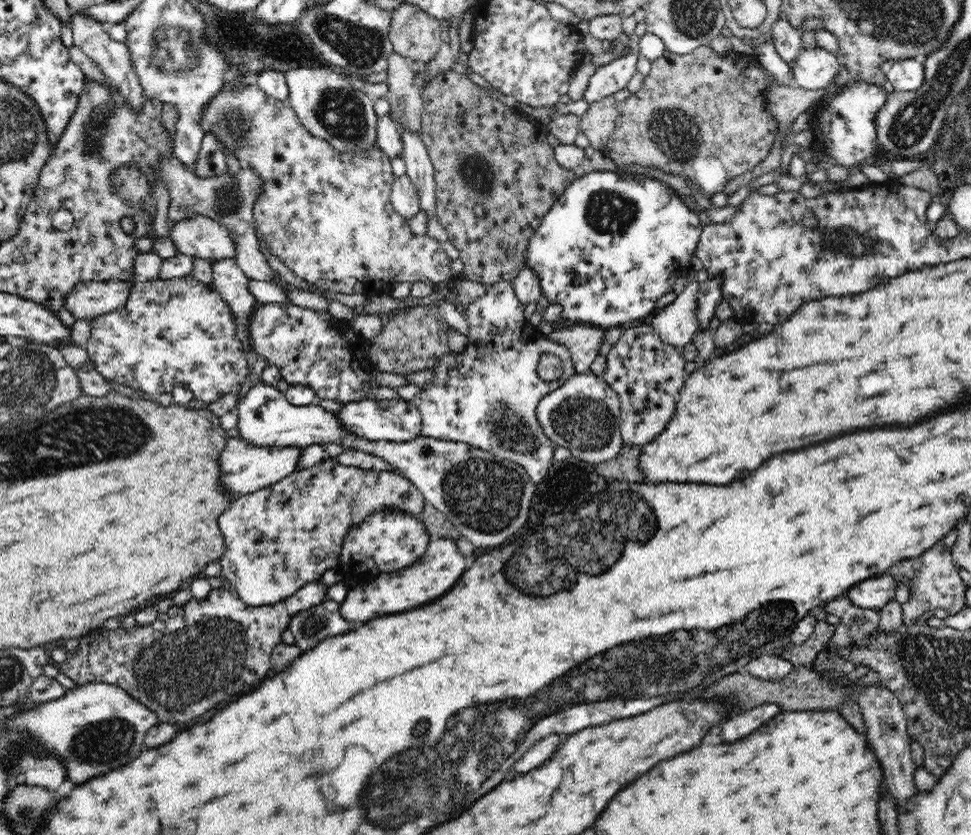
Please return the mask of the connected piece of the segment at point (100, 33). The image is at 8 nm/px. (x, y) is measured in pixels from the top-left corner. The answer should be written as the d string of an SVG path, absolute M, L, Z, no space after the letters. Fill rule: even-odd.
M71 9L69 23L73 30L73 45L81 48L99 66L110 81L110 84L126 99L128 107L134 109L137 113L144 104L145 96L142 92L140 81L138 81L138 73L134 69L132 55L130 55L130 49L128 49L126 42L110 39L108 31L104 30L100 21L96 21L88 15L78 13L74 9Z

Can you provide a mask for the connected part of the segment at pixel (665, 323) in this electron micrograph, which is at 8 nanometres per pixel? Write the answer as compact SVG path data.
M689 280L672 304L654 314L651 326L663 342L680 348L692 343L700 329L696 319L698 290L699 284Z

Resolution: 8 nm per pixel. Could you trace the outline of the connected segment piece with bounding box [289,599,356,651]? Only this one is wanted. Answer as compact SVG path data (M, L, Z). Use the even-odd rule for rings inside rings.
M332 599L325 600L305 611L297 612L289 622L295 644L308 651L330 636L344 634L356 624L348 622L340 614L340 603Z

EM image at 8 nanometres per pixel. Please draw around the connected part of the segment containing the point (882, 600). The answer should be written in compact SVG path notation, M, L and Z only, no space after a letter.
M888 572L874 578L863 579L847 590L845 596L859 607L881 609L896 596L896 578Z

